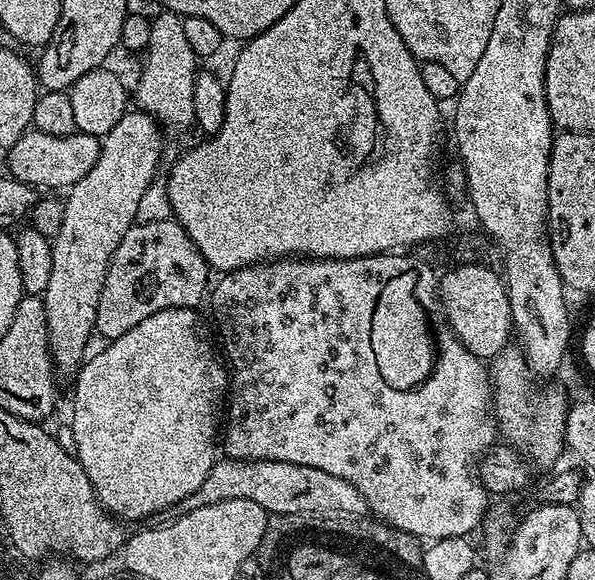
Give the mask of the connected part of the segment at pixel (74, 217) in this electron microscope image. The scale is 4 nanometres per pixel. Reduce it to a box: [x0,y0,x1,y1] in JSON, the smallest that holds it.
[42,111,160,374]

